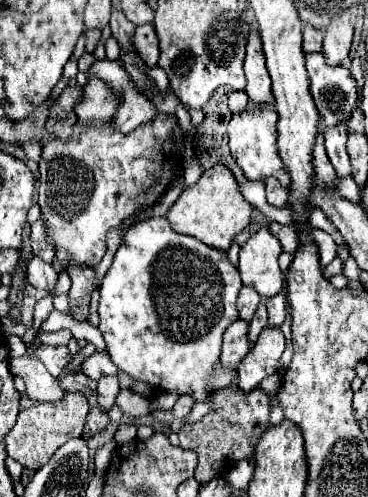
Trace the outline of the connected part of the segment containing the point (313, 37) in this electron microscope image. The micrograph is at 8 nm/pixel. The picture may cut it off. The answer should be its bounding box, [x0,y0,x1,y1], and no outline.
[304,25,322,53]

